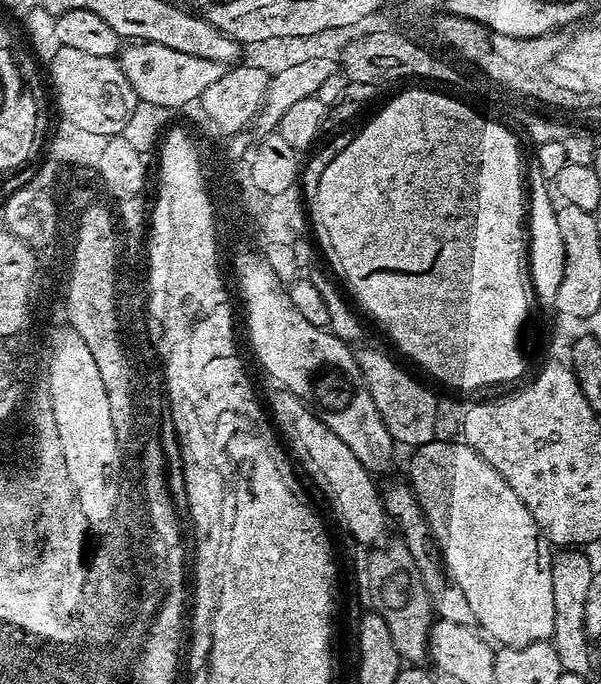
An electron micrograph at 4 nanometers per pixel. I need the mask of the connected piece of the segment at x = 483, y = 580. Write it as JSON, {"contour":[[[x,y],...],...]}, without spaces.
{"contour":[[[435,439],[411,456],[407,479],[412,492],[436,535],[452,580],[474,609],[476,624],[505,648],[551,641],[553,553],[522,498],[467,442]]]}

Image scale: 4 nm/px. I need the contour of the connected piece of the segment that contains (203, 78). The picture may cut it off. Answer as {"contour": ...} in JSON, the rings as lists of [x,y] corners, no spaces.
{"contour":[[[143,42],[129,43],[118,59],[126,78],[130,78],[130,86],[134,86],[137,101],[154,102],[154,106],[169,110],[195,105],[200,95],[226,71],[225,65],[218,62],[194,58],[194,54],[181,54],[178,50],[170,50],[170,46]]]}

